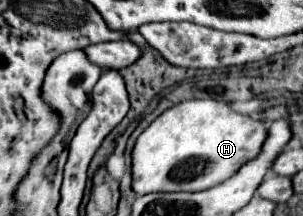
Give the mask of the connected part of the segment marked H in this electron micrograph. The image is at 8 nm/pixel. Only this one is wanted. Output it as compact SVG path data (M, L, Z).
M185 100L165 110L137 138L131 152L131 188L137 194L207 190L255 158L265 138L267 130L263 122L237 114L231 104Z

